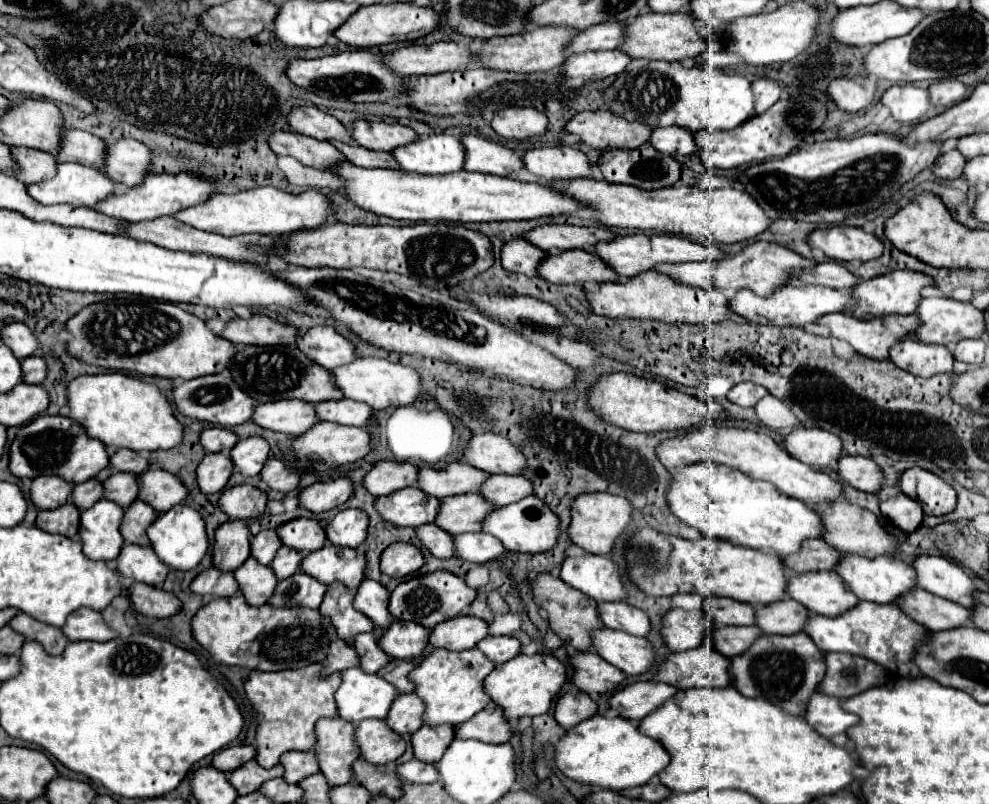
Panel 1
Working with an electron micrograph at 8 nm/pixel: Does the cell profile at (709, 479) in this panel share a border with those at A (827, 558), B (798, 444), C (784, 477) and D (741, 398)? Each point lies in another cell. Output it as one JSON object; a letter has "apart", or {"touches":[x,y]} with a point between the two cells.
{"A":{"touches":[802,547]},"B":"apart","C":{"touches":[747,477]},"D":"apart"}

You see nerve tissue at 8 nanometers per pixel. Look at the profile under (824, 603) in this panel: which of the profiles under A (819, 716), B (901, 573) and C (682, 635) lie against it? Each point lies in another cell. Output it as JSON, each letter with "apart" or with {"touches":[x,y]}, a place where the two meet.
{"A":"apart","B":{"touches":[848,585]},"C":"apart"}

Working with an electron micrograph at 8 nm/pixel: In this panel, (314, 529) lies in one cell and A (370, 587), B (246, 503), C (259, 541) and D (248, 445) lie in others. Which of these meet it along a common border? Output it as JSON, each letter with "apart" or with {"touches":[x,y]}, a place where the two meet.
{"A":"apart","B":"apart","C":{"touches":[279,537]},"D":"apart"}

